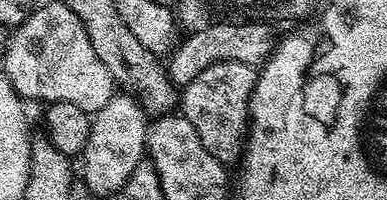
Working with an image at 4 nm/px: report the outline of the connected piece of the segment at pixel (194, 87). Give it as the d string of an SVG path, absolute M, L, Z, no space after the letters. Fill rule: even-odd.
M215 62L209 68L203 68L203 72L180 91L181 117L191 120L191 128L195 128L199 140L203 140L203 148L222 164L236 163L240 159L249 129L249 101L257 76L258 71L247 64Z

